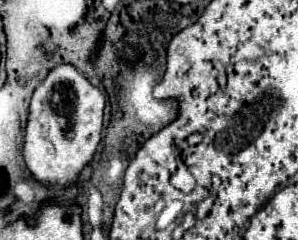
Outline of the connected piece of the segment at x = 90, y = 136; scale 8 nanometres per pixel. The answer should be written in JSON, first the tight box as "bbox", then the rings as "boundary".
{"bbox":[23,64,105,186],"boundary":[[[59,64],[37,86],[29,104],[23,156],[29,172],[43,184],[69,186],[91,162],[103,126],[105,96],[75,66]]]}

